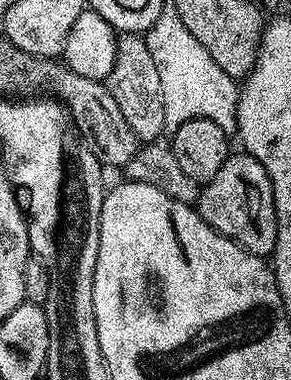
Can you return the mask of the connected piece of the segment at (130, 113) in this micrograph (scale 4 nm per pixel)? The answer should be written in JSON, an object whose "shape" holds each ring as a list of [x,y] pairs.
{"shape":[[[118,35],[115,64],[111,66],[111,72],[103,83],[111,98],[115,98],[115,106],[119,106],[127,126],[131,126],[138,141],[157,142],[162,139],[163,102],[160,101],[158,71],[140,35]]]}

